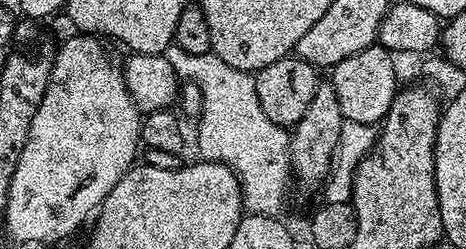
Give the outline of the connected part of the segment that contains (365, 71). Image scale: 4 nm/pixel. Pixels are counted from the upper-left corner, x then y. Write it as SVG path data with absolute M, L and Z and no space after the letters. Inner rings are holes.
M379 43L372 44L366 50L358 50L358 54L350 54L350 58L342 58L330 69L330 83L334 86L334 94L338 94L338 106L342 106L345 120L362 122L363 124L379 125L384 115L390 110L398 91L396 84L396 64L393 53L386 48L381 48Z

